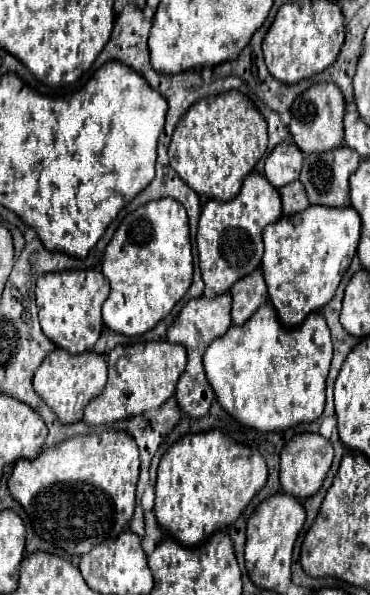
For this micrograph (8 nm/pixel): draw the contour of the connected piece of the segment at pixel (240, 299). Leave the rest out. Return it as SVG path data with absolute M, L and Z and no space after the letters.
M254 270L246 278L238 280L232 288L232 322L236 326L242 326L258 306L268 302L268 292L266 292L266 282L262 270Z

